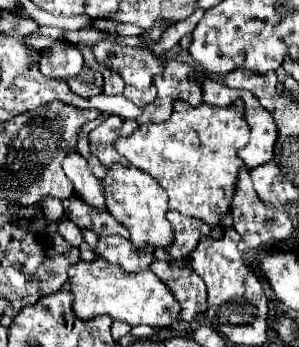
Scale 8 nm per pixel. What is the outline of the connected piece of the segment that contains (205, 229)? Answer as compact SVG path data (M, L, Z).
M168 212L168 220L172 224L174 238L172 238L172 244L164 250L172 258L188 258L188 254L192 254L192 250L196 248L196 242L204 236L222 238L222 228L220 226L210 228L204 222L196 222L196 218L184 218L182 214Z

